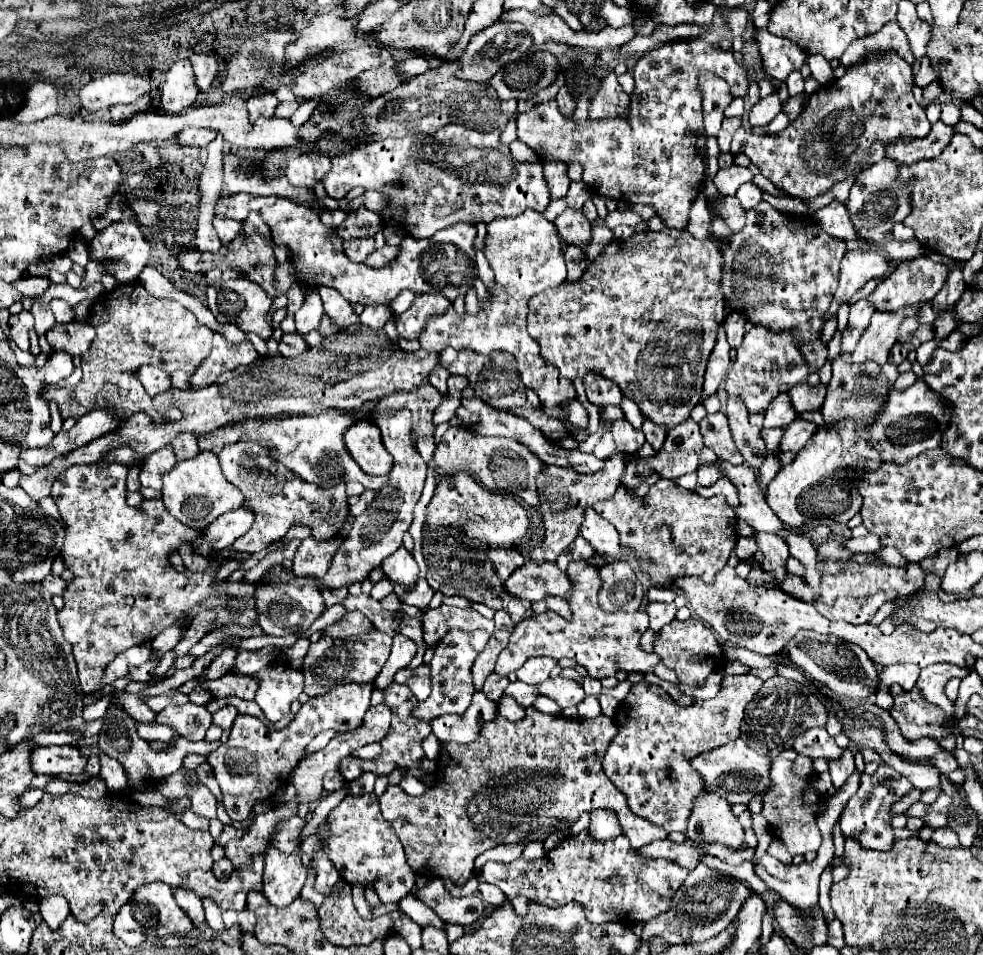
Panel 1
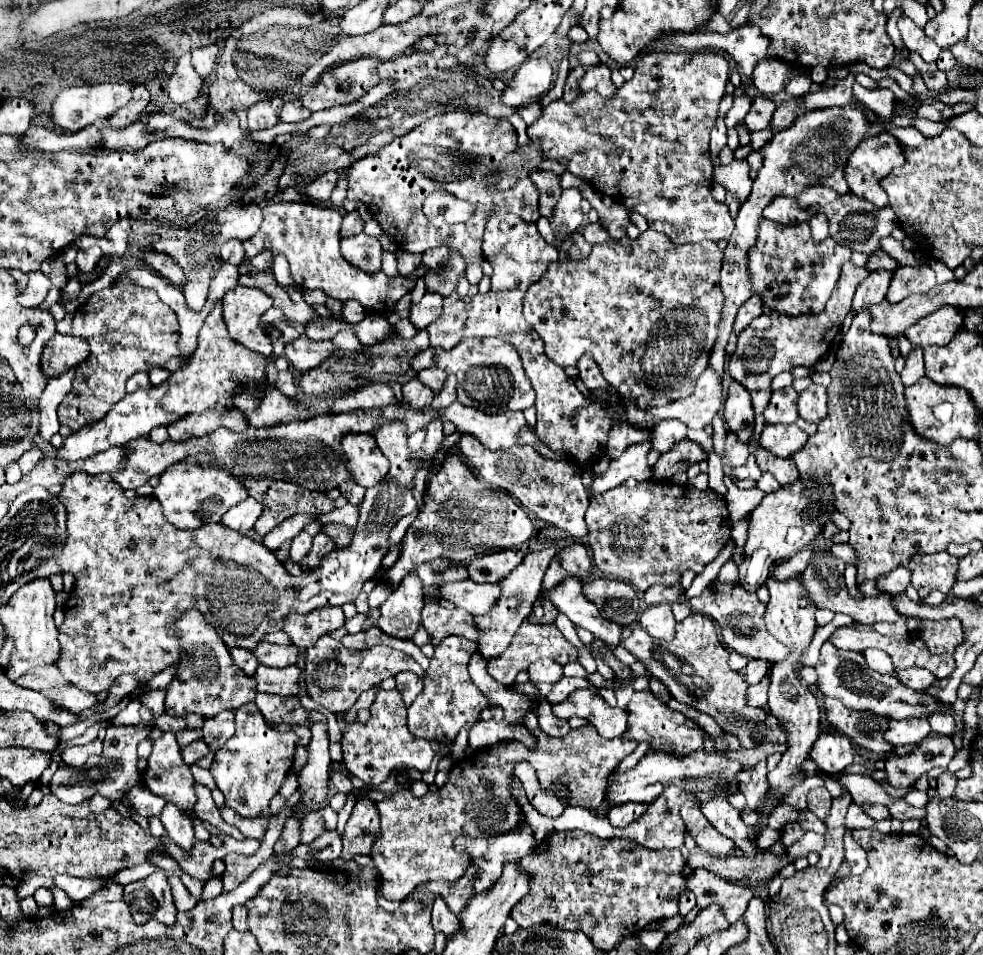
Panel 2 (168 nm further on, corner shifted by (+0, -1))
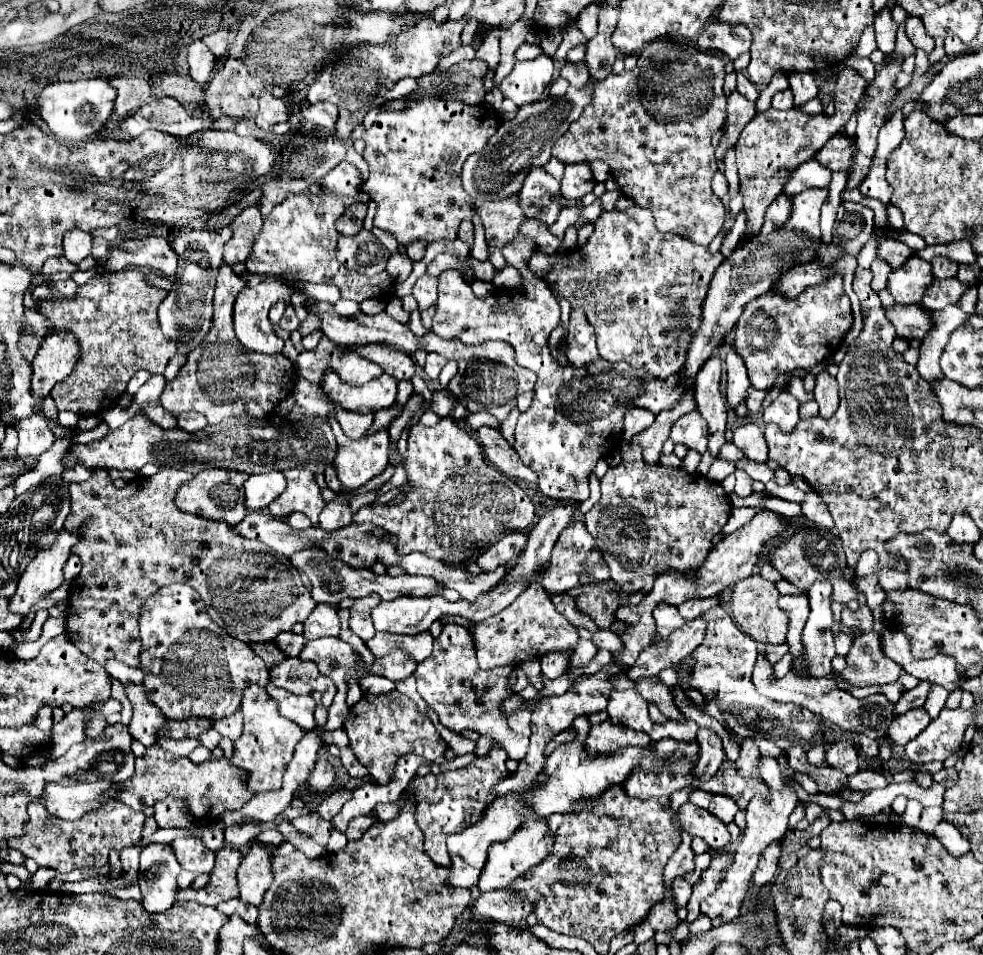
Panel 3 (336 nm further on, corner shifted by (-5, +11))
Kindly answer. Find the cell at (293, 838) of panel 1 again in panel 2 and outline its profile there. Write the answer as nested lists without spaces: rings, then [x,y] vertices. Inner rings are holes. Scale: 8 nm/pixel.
[[[314,812],[308,814],[308,818],[300,822],[300,844],[310,844],[322,832],[324,832],[324,820]]]

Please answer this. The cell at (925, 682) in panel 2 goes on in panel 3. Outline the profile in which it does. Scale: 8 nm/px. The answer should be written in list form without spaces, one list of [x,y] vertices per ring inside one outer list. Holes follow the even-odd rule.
[[[871,630],[855,638],[847,654],[847,668],[835,672],[835,678],[841,678],[851,686],[875,686],[897,682],[899,672],[901,666],[883,656],[881,648],[877,646],[877,632]]]

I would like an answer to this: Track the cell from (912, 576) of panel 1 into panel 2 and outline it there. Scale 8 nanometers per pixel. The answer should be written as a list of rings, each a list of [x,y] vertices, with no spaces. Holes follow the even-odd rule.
[[[898,566],[896,570],[890,570],[888,574],[884,574],[884,578],[876,578],[876,588],[888,594],[900,594],[910,584],[910,576],[912,572],[906,566]]]

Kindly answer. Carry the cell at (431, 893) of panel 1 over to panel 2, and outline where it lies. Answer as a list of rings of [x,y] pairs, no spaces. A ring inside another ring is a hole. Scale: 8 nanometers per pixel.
[[[436,898],[432,906],[432,926],[436,932],[444,932],[446,936],[452,936],[460,930],[460,920],[452,910],[448,910],[448,904],[442,898]]]

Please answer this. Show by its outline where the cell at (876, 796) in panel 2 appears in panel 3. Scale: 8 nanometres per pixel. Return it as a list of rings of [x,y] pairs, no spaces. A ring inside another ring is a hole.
[[[809,744],[809,746],[805,746],[805,754],[807,754],[807,760],[809,760],[809,764],[813,764],[813,766],[825,766],[825,750],[823,750],[823,744]]]

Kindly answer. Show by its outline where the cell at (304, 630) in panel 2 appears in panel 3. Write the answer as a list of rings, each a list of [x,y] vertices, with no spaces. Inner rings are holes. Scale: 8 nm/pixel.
[[[317,604],[311,616],[305,620],[303,636],[307,640],[315,640],[321,636],[339,636],[339,618],[335,606]]]

